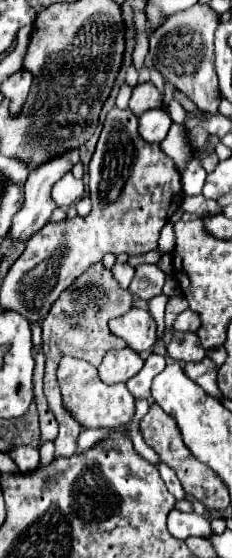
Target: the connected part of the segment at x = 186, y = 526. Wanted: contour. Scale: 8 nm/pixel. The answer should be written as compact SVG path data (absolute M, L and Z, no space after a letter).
M173 508L171 516L167 518L167 526L169 526L169 532L179 540L187 540L189 536L211 536L209 520L205 520L197 512L185 514Z

